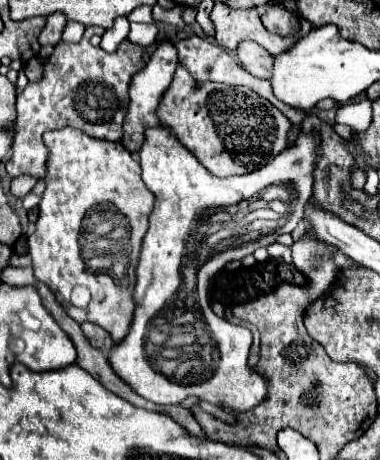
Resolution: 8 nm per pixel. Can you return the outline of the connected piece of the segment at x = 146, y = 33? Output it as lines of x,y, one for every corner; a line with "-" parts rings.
131,24
131,32
129,32
129,40
131,42
135,42
135,44
139,44
139,46
147,46
145,50
147,50
147,54
153,54
155,52
155,48
157,48
157,44
159,42
155,42
157,40
157,26
155,24

